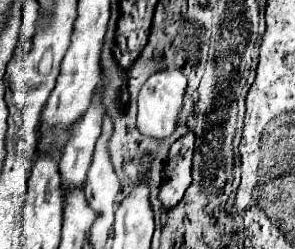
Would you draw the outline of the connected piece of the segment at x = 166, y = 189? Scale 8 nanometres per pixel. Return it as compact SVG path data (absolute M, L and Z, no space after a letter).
M193 132L179 138L165 160L163 184L159 190L159 200L163 212L169 212L183 198L187 186L191 184L191 158L193 158Z

